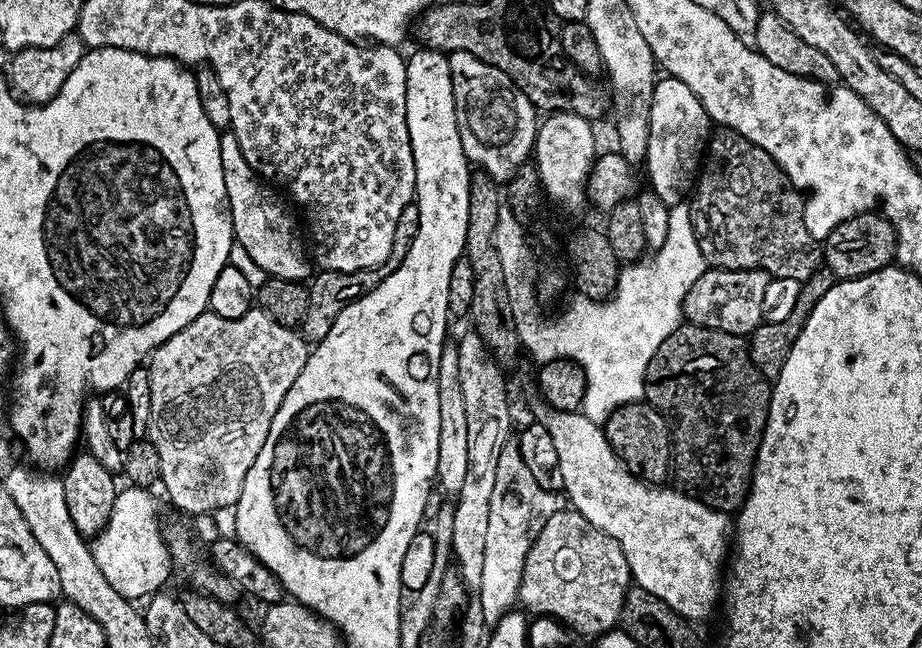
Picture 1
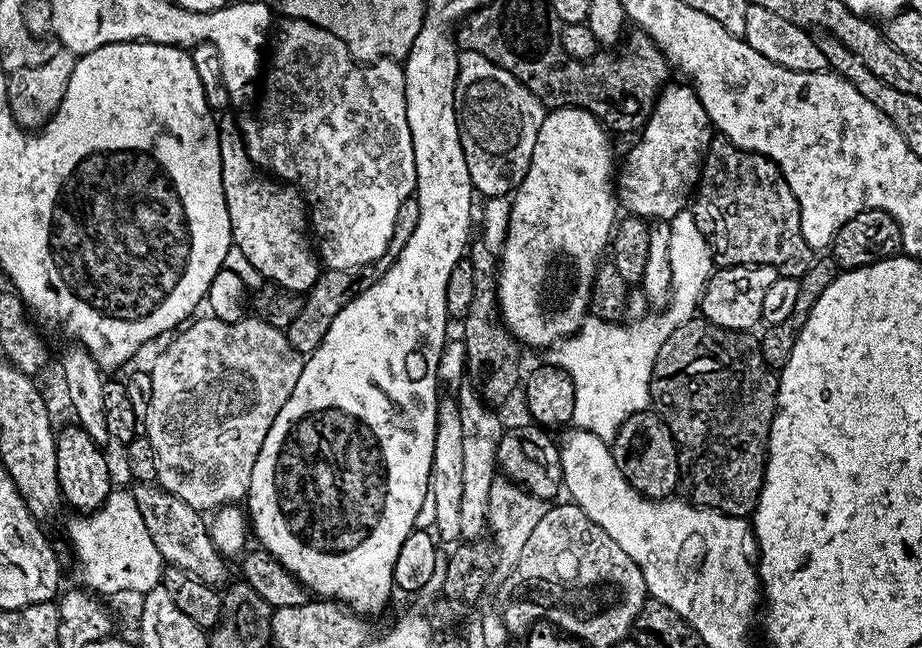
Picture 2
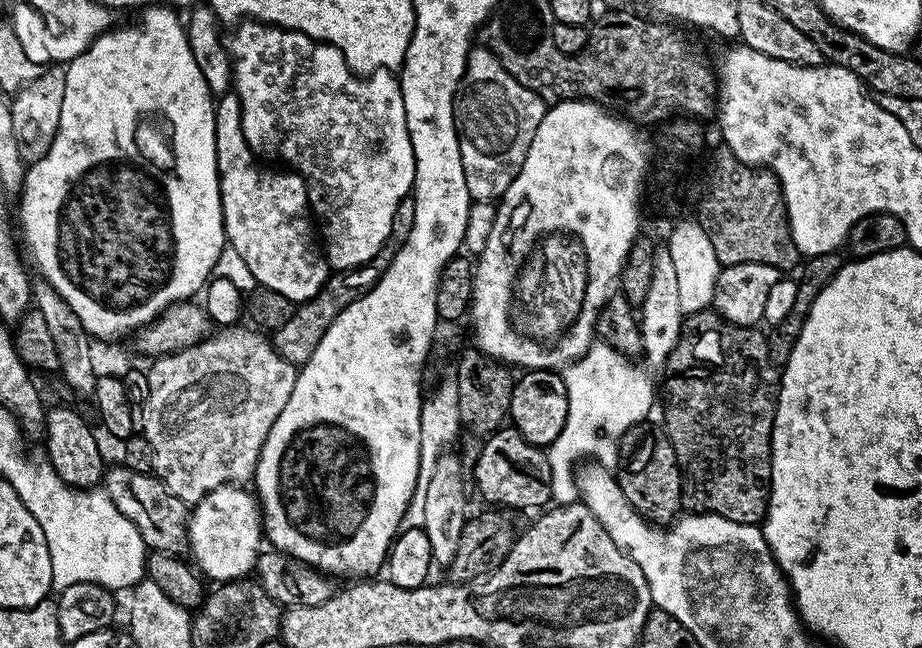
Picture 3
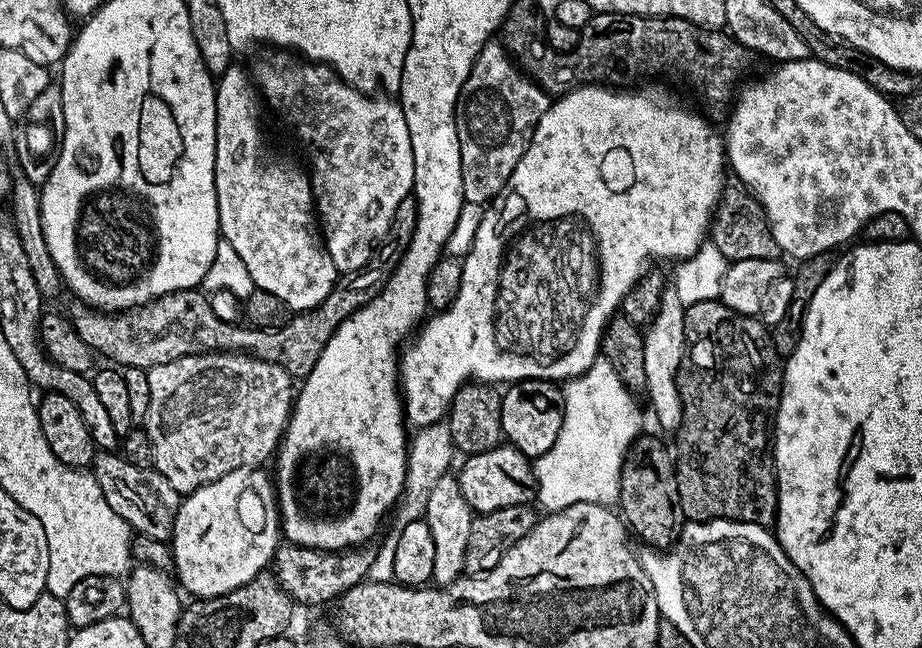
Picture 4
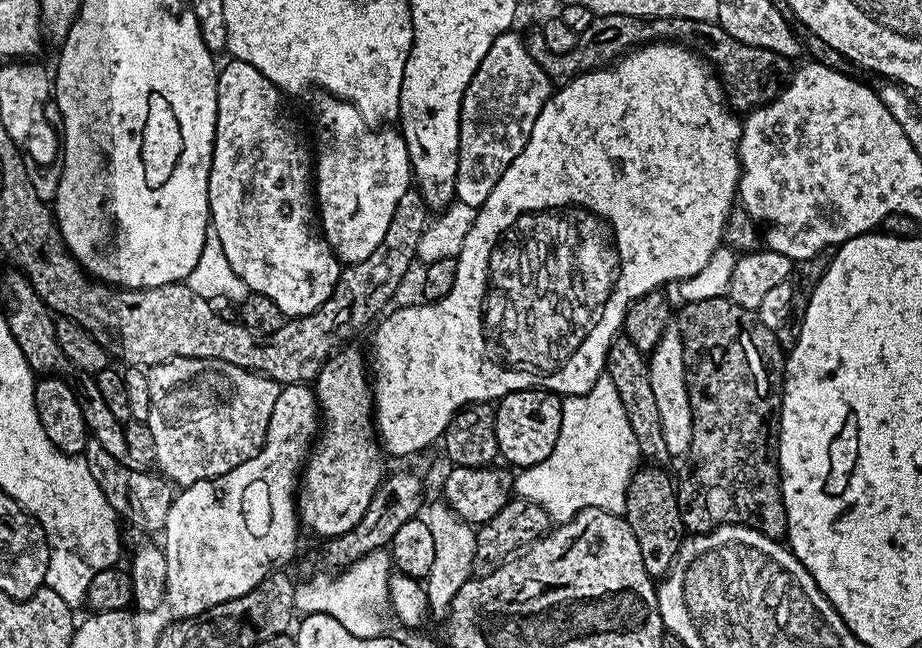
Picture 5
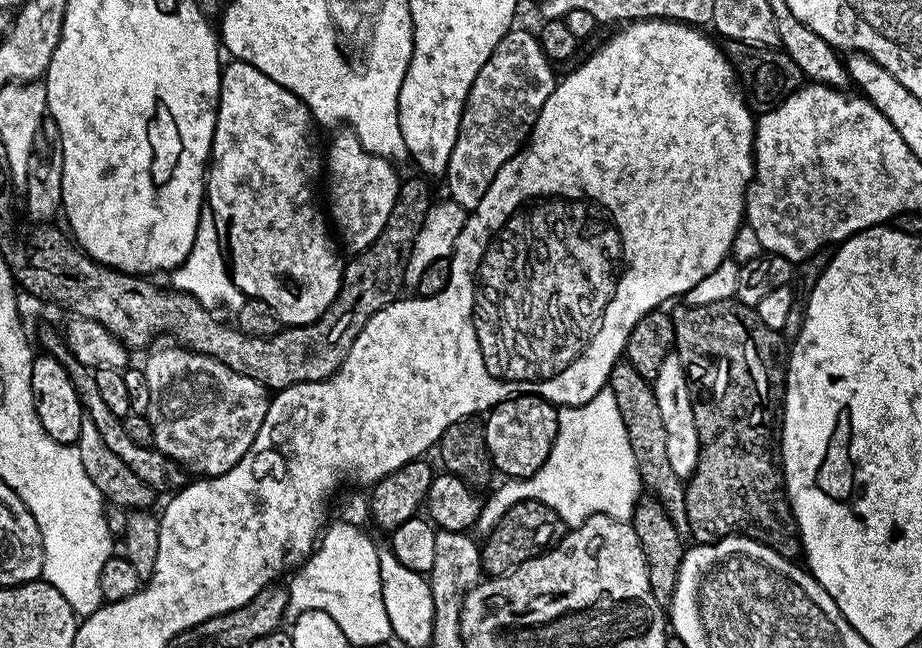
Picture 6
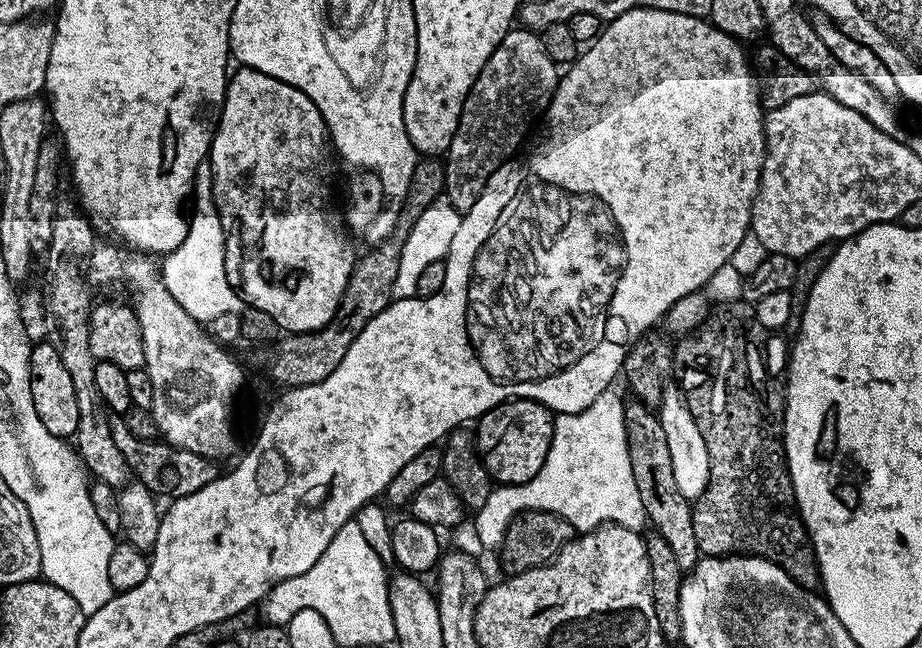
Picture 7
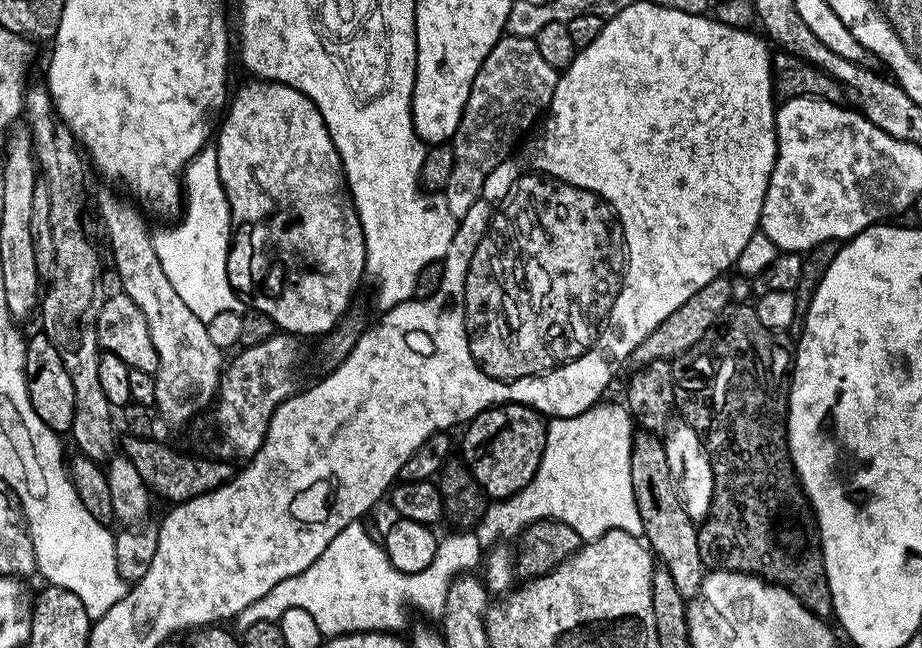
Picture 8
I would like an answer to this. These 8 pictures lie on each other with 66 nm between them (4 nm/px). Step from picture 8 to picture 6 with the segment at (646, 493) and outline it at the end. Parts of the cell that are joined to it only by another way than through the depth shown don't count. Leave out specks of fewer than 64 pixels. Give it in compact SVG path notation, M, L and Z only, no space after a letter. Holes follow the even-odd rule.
M626 362L617 363L610 370L606 385L618 402L618 414L622 414L622 422L626 426L626 438L630 438L630 450L634 450L634 462L638 466L640 483L650 496L660 503L674 526L681 533L688 531L688 503L684 497L685 481L674 474L668 461L666 447L666 429L658 411L658 398L654 398L651 383L634 370Z

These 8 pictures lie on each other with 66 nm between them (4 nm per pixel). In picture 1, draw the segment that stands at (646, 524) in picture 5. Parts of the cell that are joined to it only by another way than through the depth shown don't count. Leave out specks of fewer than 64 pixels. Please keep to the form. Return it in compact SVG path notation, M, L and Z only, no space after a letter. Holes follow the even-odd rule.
M636 401L623 404L607 417L603 424L604 437L614 450L620 461L626 466L628 472L634 474L645 483L660 484L667 475L671 473L671 432L665 418L655 407L647 401Z

